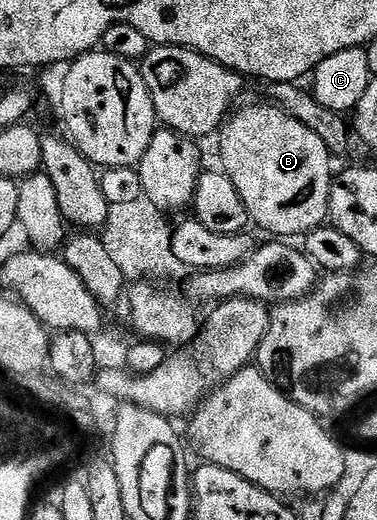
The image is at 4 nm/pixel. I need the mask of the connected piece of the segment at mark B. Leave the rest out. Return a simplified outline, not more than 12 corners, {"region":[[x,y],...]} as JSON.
{"region":[[279,105],[220,130],[222,172],[255,226],[327,220],[332,154]]}

